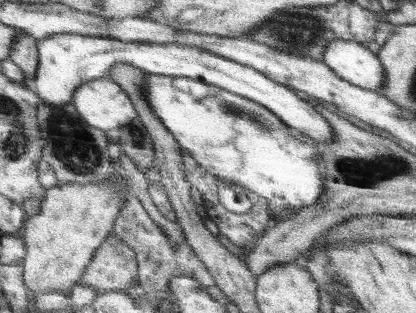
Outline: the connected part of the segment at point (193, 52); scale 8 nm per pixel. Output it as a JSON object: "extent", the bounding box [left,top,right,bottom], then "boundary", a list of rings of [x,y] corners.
{"extent":[30,33,336,147],"boundary":[[[73,33],[55,34],[37,40],[38,68],[34,80],[30,83],[40,101],[51,105],[69,103],[75,90],[86,82],[105,77],[115,64],[131,64],[143,69],[151,75],[165,75],[170,77],[187,77],[199,79],[206,83],[240,94],[245,98],[261,103],[268,107],[281,121],[289,127],[309,135],[315,139],[317,146],[323,147],[327,141],[336,138],[333,128],[319,111],[313,106],[312,101],[299,98],[295,90],[287,85],[273,81],[263,71],[251,66],[244,66],[224,56],[194,48],[194,46],[177,43],[136,43],[121,42],[118,38],[93,37]]]}

